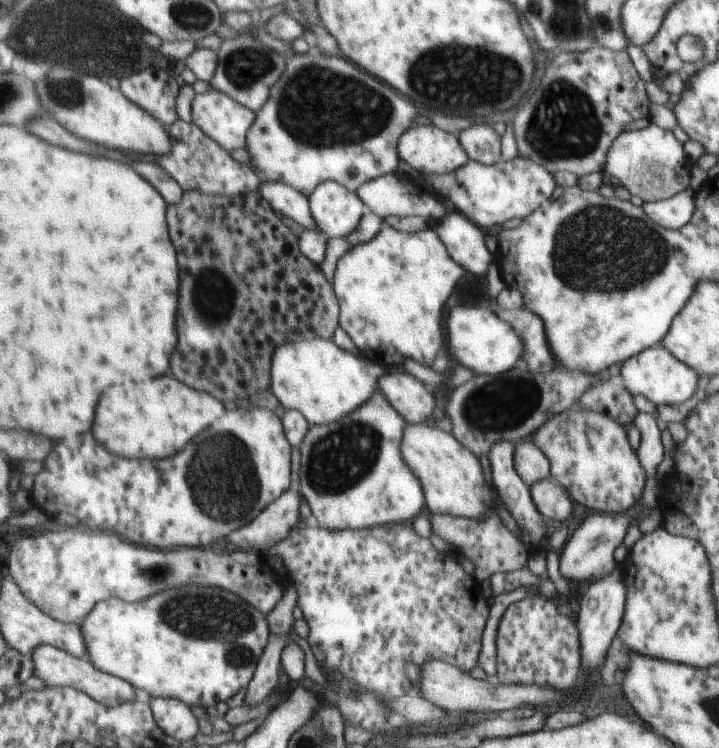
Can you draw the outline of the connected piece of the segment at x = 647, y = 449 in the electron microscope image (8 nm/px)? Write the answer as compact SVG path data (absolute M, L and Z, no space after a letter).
M638 411L634 422L641 434L640 444L636 448L637 457L640 466L646 468L646 472L649 473L656 472L656 467L662 462L664 451L661 443L663 431L653 416L654 414Z

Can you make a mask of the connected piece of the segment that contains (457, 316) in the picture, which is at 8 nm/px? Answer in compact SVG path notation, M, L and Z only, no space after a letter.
M492 250L490 266L487 270L488 290L492 297L488 304L483 306L454 306L452 307L447 317L445 318L445 336L448 340L448 354L452 356L452 359L468 368L470 372L474 372L475 375L496 376L505 373L510 370L516 364L516 361L522 357L523 340L517 334L517 332L509 325L509 323L500 320L494 313L493 308L496 307L494 296L498 296L501 290L505 287L505 283L500 275L500 268L498 268L497 258L495 251Z

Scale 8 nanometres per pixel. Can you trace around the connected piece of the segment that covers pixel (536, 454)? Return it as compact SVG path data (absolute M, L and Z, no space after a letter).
M518 441L513 452L515 471L528 485L551 476L549 458L530 441Z

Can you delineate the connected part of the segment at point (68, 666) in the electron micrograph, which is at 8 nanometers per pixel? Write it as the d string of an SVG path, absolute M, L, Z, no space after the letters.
M40 645L31 654L34 676L38 676L46 687L70 687L85 692L96 702L107 707L134 701L133 686L121 678L96 670L88 658L75 657L52 645Z

